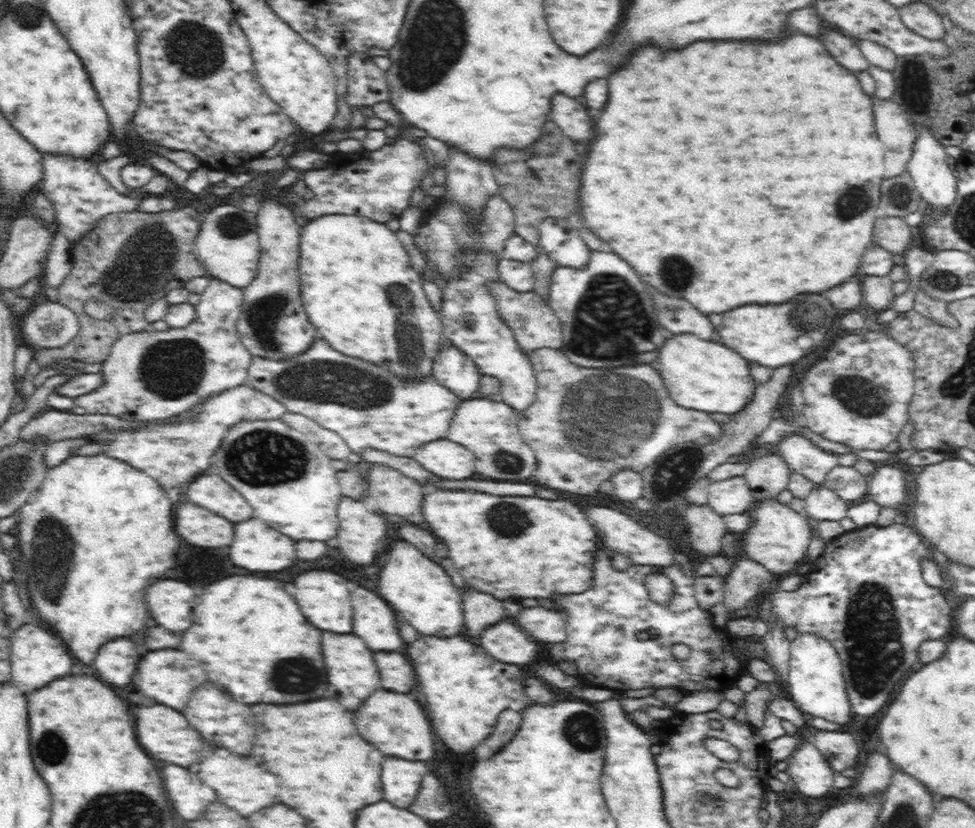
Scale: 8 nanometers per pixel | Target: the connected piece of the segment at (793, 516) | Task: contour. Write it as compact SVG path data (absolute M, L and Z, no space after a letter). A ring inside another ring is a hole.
M762 498L753 502L747 511L750 517L750 528L742 536L746 540L746 557L758 562L796 562L802 560L808 550L810 526L804 512L794 511L789 504L775 498ZM782 540L796 540L794 546L776 546Z

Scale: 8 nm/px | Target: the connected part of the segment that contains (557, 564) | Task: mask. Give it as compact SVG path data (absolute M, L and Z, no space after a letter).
M430 488L430 492L426 492L422 496L422 514L424 515L424 525L437 538L445 544L448 549L449 557L452 558L454 566L458 568L460 574L464 578L468 578L466 582L470 584L476 591L487 592L495 598L502 600L503 598L549 598L554 595L572 595L583 593L592 581L592 560L594 560L595 551L602 546L599 542L599 536L592 528L592 522L588 520L584 512L566 502L566 500L542 500L542 497L532 496L512 496L512 495L493 495L487 492L476 490L448 490L447 488Z

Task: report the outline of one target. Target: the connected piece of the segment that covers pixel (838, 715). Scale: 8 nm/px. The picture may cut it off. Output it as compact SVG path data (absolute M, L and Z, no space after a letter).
M798 632L790 642L789 672L786 680L786 697L796 708L820 716L836 724L850 722L850 702L846 696L847 685L843 676L843 664L832 643L812 632Z

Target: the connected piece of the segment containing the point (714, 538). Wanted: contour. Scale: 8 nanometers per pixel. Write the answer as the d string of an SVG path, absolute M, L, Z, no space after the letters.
M687 504L682 518L688 524L692 548L700 554L714 556L720 552L720 540L726 532L726 524L722 522L722 515L706 504Z

